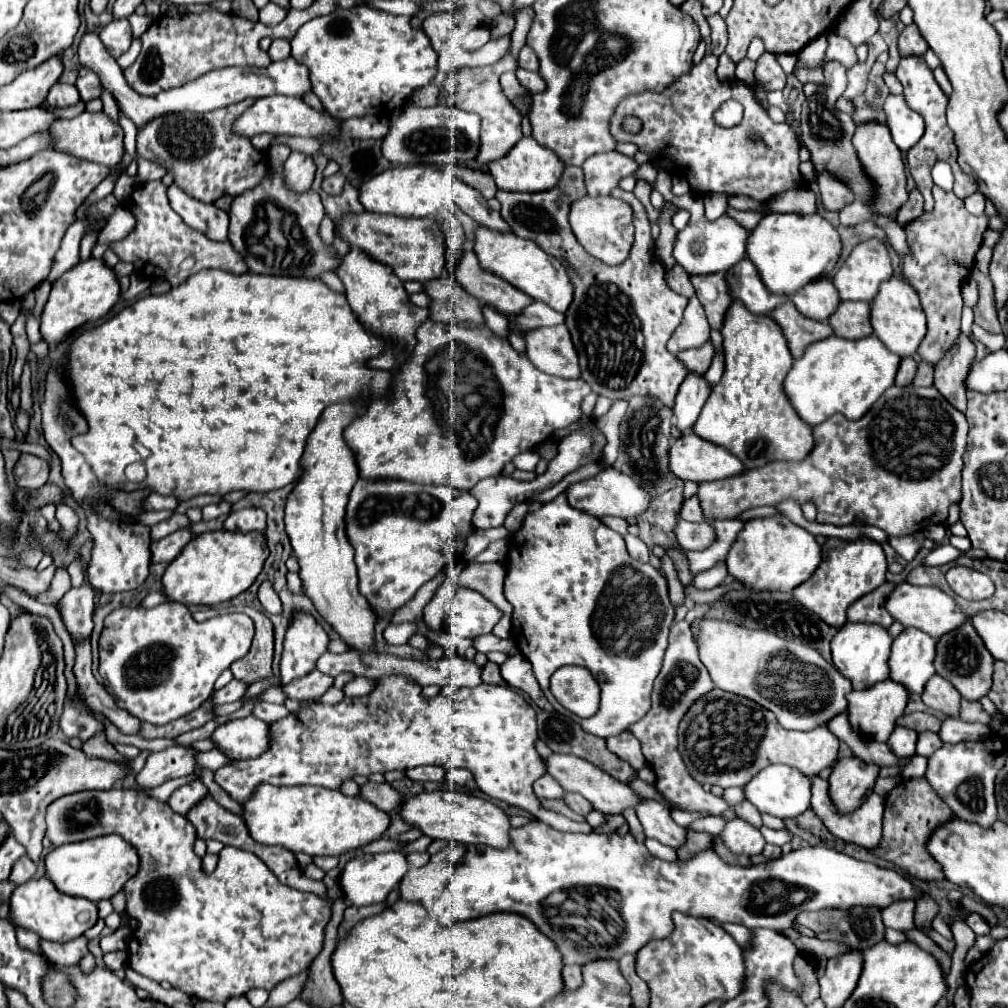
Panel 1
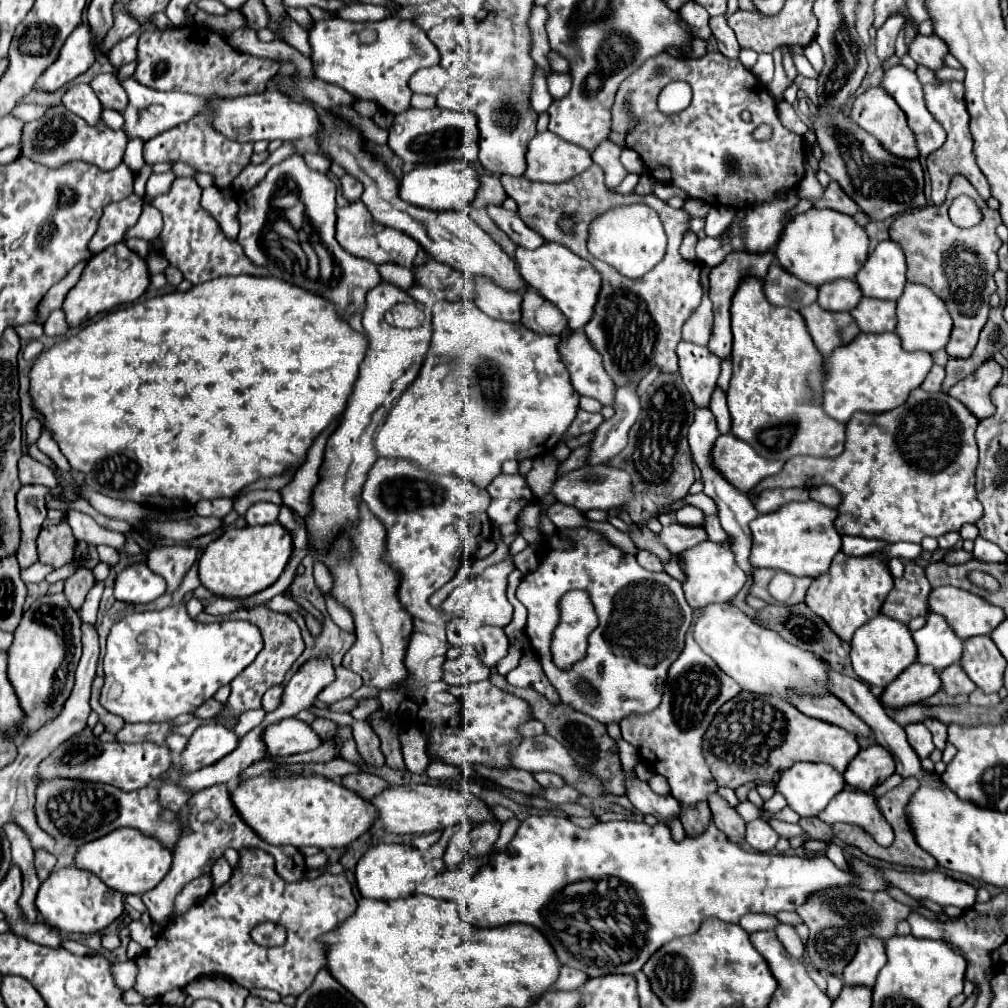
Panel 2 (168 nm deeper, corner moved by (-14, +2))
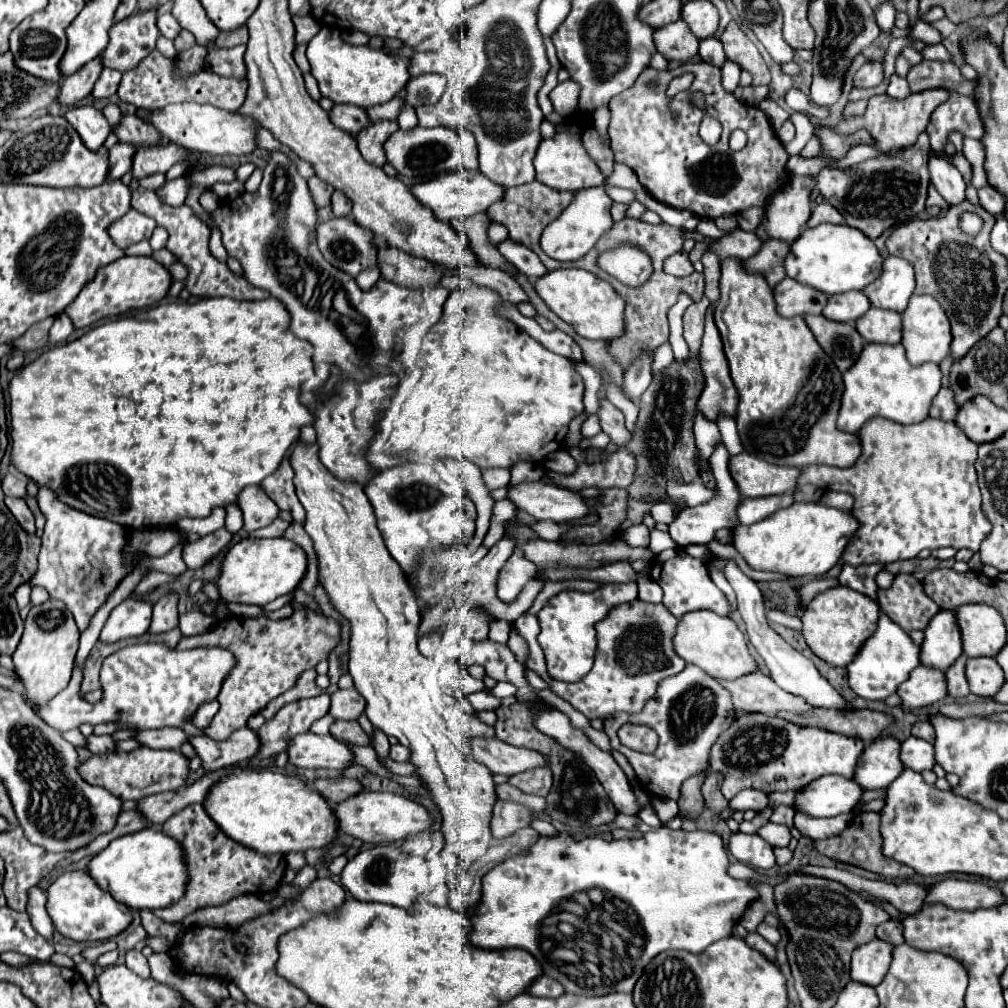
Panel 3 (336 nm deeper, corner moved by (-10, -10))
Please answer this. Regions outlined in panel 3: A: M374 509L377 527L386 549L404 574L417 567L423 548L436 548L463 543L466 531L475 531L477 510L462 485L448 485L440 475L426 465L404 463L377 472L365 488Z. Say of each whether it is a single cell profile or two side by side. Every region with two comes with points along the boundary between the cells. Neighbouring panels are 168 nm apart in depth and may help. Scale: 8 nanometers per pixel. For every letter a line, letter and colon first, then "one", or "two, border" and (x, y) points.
A: one

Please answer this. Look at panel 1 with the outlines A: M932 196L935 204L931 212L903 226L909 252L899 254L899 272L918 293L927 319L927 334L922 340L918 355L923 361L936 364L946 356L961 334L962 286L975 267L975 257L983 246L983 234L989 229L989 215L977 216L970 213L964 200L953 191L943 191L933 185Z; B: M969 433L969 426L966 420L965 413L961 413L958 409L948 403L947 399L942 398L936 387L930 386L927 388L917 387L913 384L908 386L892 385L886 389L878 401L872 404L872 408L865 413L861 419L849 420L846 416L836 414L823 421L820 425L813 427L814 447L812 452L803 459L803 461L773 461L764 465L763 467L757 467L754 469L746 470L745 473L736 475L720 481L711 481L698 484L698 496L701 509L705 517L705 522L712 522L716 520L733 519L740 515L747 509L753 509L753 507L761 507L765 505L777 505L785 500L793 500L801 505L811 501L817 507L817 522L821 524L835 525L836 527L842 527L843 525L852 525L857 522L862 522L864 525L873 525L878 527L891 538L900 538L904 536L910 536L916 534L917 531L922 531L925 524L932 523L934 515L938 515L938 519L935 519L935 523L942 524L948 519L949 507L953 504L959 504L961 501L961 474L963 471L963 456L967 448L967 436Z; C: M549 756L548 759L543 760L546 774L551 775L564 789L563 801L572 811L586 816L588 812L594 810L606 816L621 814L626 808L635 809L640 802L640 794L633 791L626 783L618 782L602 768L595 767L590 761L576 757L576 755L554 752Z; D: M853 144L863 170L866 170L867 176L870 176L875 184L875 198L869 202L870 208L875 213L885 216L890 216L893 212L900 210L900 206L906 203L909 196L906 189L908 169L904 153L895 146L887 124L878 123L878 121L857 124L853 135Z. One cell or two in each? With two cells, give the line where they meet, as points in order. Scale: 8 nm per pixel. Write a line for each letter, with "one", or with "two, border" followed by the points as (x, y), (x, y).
A: one
B: one
C: two, border (565, 792), (578, 792), (593, 809)
D: one

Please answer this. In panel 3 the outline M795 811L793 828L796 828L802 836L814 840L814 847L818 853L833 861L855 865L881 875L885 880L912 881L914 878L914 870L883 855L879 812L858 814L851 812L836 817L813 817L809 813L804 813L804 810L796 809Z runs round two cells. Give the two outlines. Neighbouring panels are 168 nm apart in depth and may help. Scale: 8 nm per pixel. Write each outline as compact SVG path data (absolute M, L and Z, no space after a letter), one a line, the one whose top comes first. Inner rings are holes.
M804 810L795 811L793 828L812 840L836 837L848 828L851 819L855 817L853 812L836 817L813 817L809 813L804 813Z
M879 812L855 814L855 817L851 819L848 828L844 829L843 833L832 838L814 840L814 847L818 853L829 857L833 861L866 869L866 871L881 875L885 880L912 881L915 876L914 870L883 855L881 848L883 839L880 834L879 822Z

